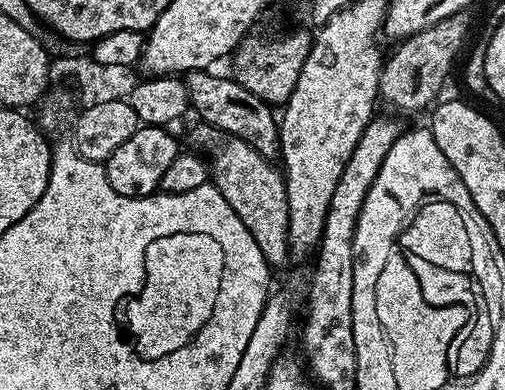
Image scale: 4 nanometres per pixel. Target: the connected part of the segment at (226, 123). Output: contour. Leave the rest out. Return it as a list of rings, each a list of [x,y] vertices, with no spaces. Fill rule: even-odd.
[[[211,69],[190,70],[183,75],[182,81],[188,89],[189,107],[200,117],[199,121],[206,126],[213,126],[241,138],[250,148],[254,148],[262,157],[272,160],[280,149],[280,127],[273,107],[263,102],[257,94],[242,88],[235,77],[223,78],[220,74],[212,74]]]

